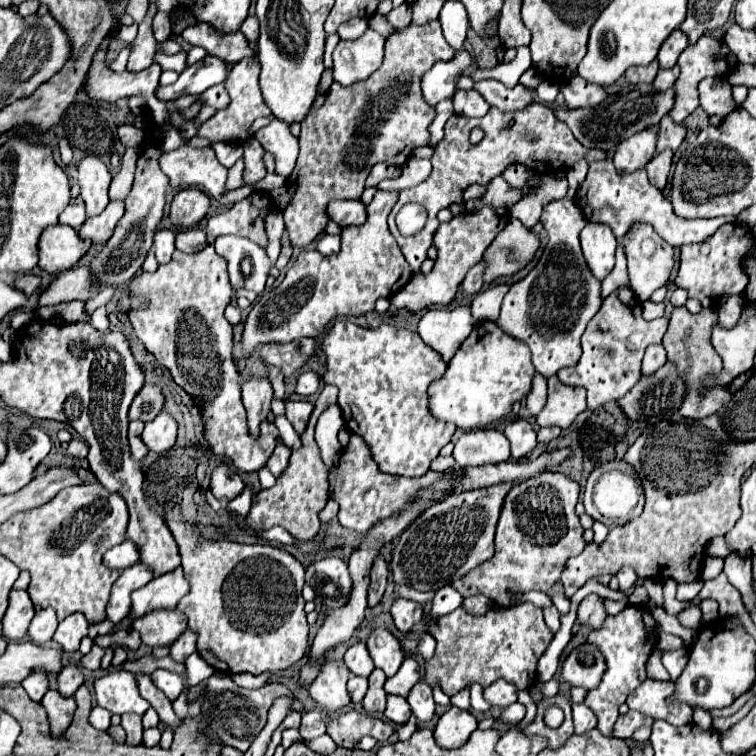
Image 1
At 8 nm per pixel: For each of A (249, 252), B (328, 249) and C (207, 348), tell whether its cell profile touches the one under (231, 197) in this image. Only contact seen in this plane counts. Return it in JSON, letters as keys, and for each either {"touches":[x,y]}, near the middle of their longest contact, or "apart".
{"A":"apart","B":"apart","C":{"touches":[240,200]}}

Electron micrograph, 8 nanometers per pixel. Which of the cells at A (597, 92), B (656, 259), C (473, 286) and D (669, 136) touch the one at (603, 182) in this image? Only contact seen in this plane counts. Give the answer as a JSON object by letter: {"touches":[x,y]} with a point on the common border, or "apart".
{"A":"apart","B":{"touches":[654,230]},"C":"apart","D":"apart"}

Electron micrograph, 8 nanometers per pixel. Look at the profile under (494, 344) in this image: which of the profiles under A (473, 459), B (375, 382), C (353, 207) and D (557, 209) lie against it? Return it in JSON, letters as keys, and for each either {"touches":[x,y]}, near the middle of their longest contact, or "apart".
{"A":{"touches":[478,428]},"B":{"touches":[427,401]},"C":"apart","D":{"touches":[520,340]}}

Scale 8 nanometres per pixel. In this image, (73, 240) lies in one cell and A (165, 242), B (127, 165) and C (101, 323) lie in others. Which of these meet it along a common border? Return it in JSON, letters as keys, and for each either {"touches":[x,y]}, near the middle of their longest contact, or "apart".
{"A":"apart","B":"apart","C":"apart"}

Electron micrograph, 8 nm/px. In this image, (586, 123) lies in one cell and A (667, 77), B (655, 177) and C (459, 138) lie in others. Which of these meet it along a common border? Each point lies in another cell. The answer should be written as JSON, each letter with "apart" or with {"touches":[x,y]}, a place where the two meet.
{"A":{"touches":[661,90]},"B":"apart","C":{"touches":[576,137]}}

